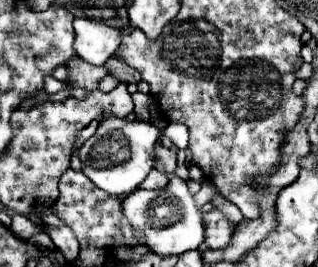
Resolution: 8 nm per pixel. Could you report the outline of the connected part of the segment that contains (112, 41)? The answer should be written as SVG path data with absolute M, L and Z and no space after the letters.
M74 18L74 30L76 30L74 40L76 56L88 64L102 66L118 50L120 30L108 26L106 22Z

